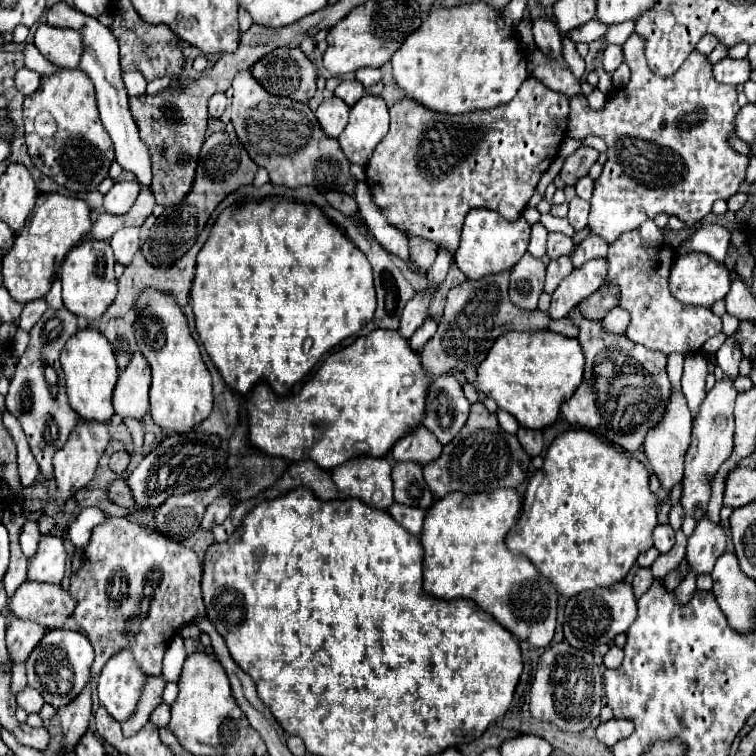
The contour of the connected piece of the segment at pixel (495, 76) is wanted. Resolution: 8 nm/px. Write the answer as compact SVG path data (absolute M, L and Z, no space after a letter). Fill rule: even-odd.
M485 1L439 7L393 55L393 77L407 97L441 113L493 109L509 103L527 79L527 55L499 11Z

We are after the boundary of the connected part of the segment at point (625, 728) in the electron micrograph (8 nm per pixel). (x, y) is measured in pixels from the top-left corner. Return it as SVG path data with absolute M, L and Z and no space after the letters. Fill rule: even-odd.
M611 719L597 727L597 739L607 747L613 747L617 741L633 733L633 723L629 719Z

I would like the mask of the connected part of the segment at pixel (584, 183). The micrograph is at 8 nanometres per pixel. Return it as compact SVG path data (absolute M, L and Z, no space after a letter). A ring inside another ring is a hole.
M587 175L587 177L583 177L583 179L577 183L577 197L589 201L589 199L591 199L591 193L593 193L593 179Z

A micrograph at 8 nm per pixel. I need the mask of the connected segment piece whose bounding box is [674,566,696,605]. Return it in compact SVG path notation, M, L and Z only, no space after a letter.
M688 566L687 577L685 577L674 590L677 602L681 605L687 604L695 590L696 577L693 571L691 571L690 567Z

